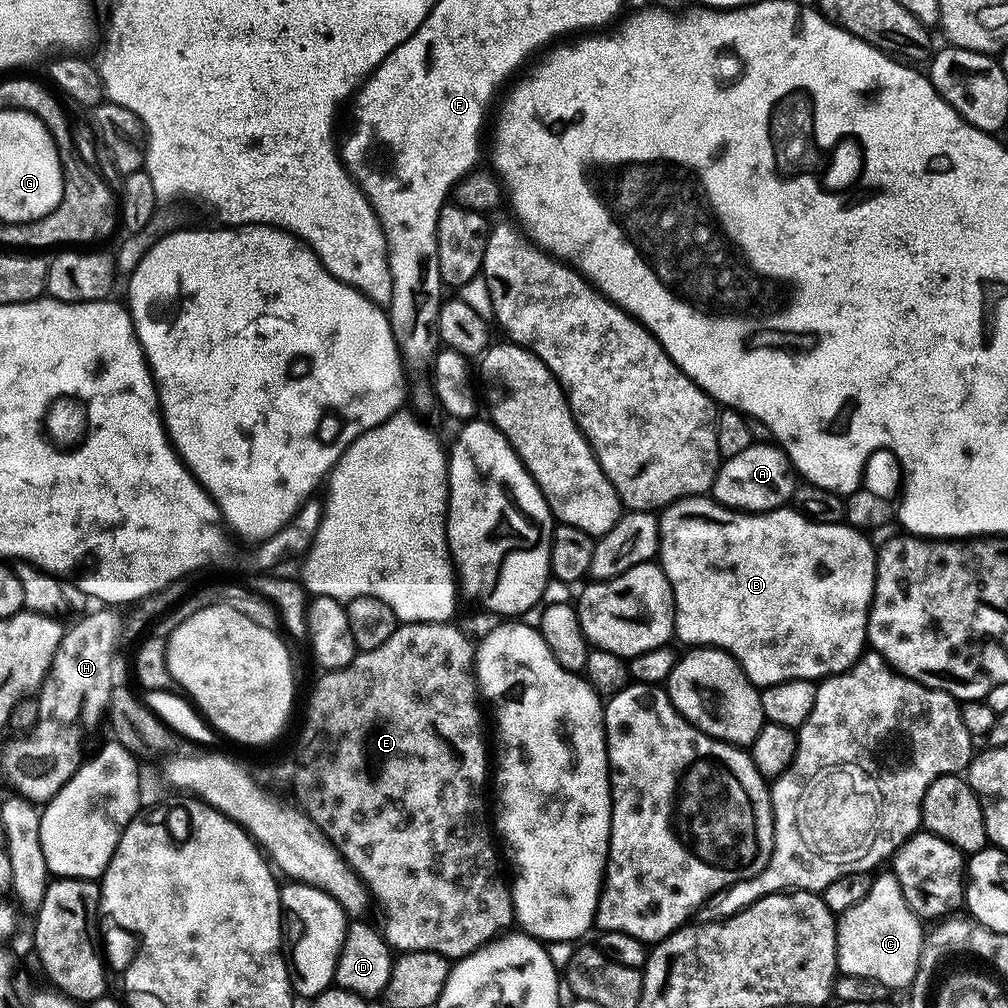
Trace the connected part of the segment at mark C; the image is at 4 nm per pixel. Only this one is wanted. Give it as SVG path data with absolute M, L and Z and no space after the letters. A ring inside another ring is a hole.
M885 874L876 876L872 881L869 893L860 902L839 913L836 925L836 962L839 971L846 976L870 978L874 982L882 982L890 990L907 989L918 970L919 954L922 950L926 931L921 917L916 915L902 894L902 886L898 886L895 876Z

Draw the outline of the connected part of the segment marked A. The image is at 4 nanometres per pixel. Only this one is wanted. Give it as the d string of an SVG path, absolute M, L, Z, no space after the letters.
M753 442L746 450L742 450L742 454L734 454L721 463L716 480L712 483L710 496L716 503L742 512L771 512L773 508L785 507L795 497L797 487L798 473L783 447L772 442Z

